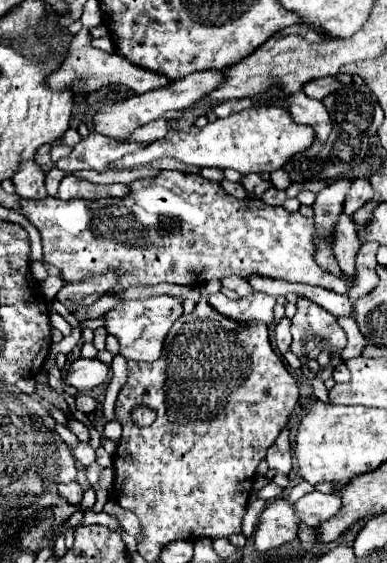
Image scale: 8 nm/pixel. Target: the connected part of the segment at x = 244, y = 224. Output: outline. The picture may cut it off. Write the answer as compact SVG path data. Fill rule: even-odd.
M161 171L157 177L151 177L151 179L139 179L139 181L133 181L129 185L131 193L125 197L125 199L71 199L71 201L63 201L59 197L45 197L45 199L39 199L39 201L33 201L33 199L19 199L19 213L25 215L37 229L39 229L39 235L41 235L41 243L43 243L43 261L57 267L63 281L81 281L89 275L97 275L97 273L105 273L109 269L115 269L119 273L119 279L117 279L117 285L113 287L115 291L121 291L125 287L137 287L137 285L157 285L157 283L177 283L177 285L203 285L207 283L209 279L223 279L225 275L239 275L239 277L245 277L247 275L253 275L253 273L259 273L259 275L265 275L265 277L273 277L273 279L285 279L285 281L291 281L291 283L307 283L307 285L319 285L323 289L329 289L329 291L335 291L339 295L349 295L349 289L353 285L353 277L345 277L345 273L341 275L335 275L335 273L327 273L325 269L321 269L321 265L317 265L315 261L315 251L317 251L317 245L315 245L315 225L311 219L305 219L299 211L297 213L289 213L285 211L283 207L273 207L273 205L267 205L263 203L261 199L235 199L233 195L227 195L221 185L217 181L207 181L205 177L193 173L193 175L185 175L185 173L179 173L179 171ZM159 215L167 215L167 217L173 217L177 221L181 221L183 229L181 233L177 235L167 235L163 229L159 229L157 221L159 221Z

